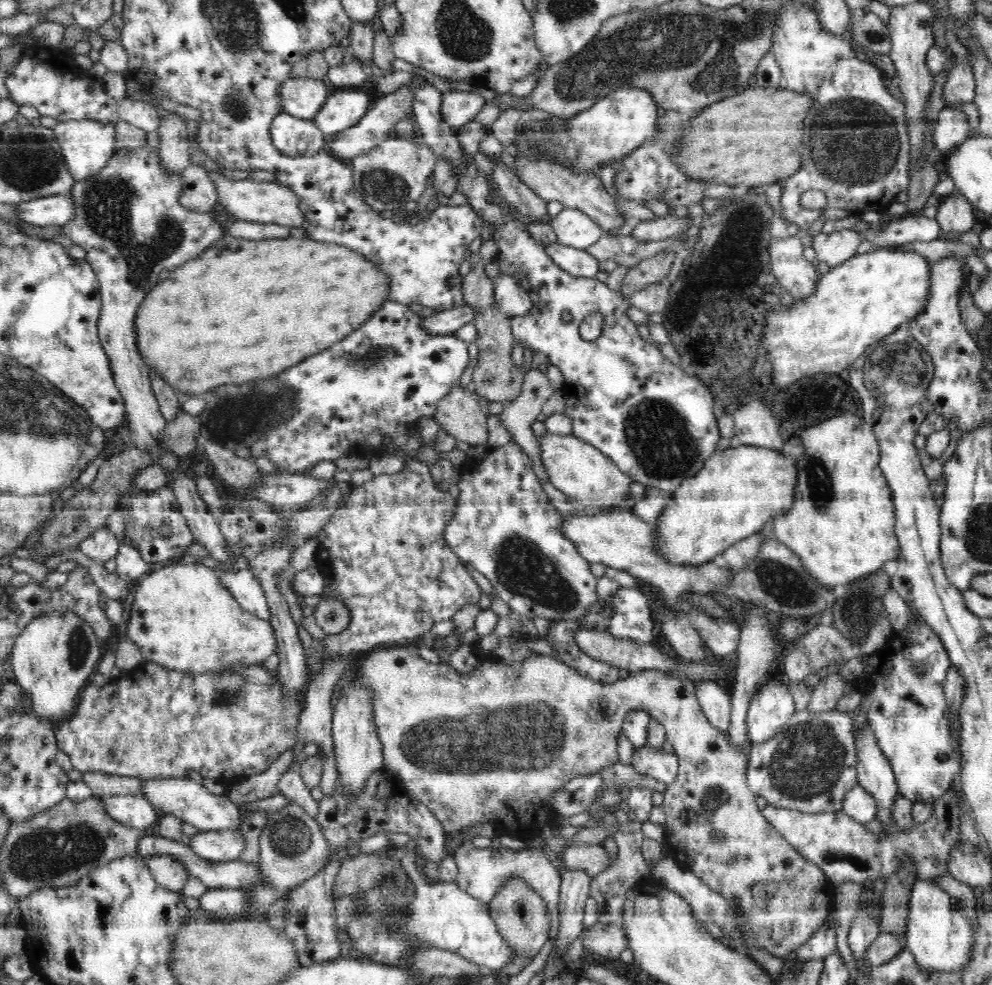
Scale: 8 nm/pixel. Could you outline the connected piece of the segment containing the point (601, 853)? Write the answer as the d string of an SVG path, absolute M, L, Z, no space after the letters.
M567 845L560 858L566 869L586 871L591 877L615 864L617 857L608 855L603 845Z

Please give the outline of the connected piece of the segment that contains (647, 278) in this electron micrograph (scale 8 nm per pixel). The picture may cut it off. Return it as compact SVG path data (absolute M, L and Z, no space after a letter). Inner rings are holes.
M659 252L650 259L645 259L637 266L629 268L622 280L620 293L629 297L636 290L646 288L648 284L663 283L674 264L676 253Z

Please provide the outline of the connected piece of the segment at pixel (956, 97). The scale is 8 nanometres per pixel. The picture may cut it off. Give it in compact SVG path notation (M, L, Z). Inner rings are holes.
M958 62L951 68L942 95L948 105L952 103L973 102L975 97L974 71L968 62Z

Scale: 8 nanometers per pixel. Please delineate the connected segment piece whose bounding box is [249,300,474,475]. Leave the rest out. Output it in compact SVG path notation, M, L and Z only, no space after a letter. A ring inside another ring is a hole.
M390 300L338 344L302 360L302 364L296 364L286 372L268 377L294 389L298 406L294 406L288 420L272 426L249 447L251 459L266 458L280 473L301 475L324 460L336 461L366 452L370 452L370 456L394 455L407 465L418 464L416 453L425 446L418 432L418 421L421 418L435 420L438 401L456 386L458 378L474 360L471 344L460 340L456 334L429 334L423 329L423 320L410 310L409 305Z

